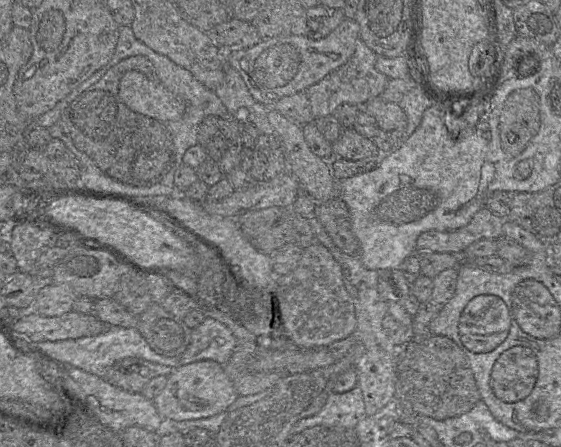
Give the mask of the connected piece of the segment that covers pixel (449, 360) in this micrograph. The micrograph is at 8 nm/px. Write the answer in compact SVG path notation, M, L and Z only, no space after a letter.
M446 336L410 340L397 349L396 378L414 412L435 420L463 415L481 401L480 392L465 353Z

